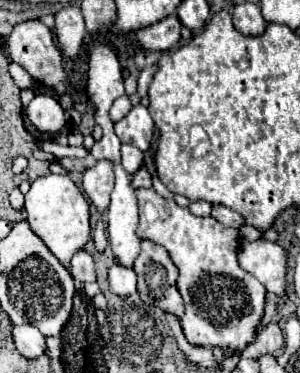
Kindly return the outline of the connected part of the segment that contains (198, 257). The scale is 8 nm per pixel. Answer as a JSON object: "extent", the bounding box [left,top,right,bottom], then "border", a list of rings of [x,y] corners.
{"extent":[136,188,266,350],"border":[[[138,188],[138,208],[140,224],[136,234],[162,244],[180,270],[176,286],[186,304],[186,312],[180,322],[188,342],[208,348],[220,346],[224,350],[244,350],[250,342],[254,342],[264,314],[266,288],[238,266],[238,230],[224,228],[212,216],[194,216],[188,208],[180,208],[174,200],[158,196],[154,188]]]}

